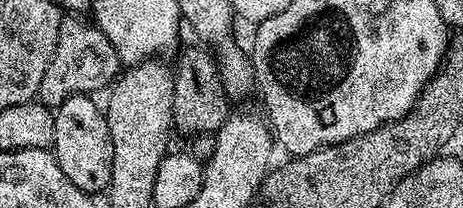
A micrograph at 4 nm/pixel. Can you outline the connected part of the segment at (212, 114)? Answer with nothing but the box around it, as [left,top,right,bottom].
[172,47,230,134]

